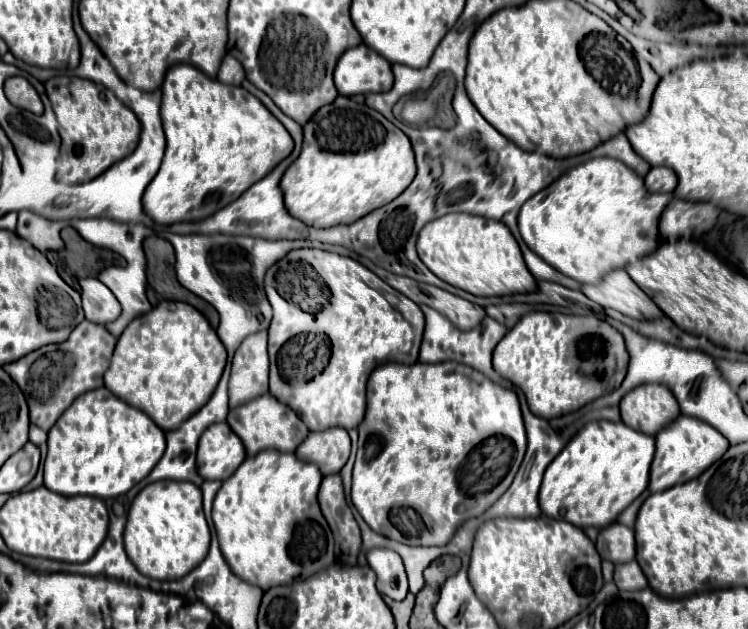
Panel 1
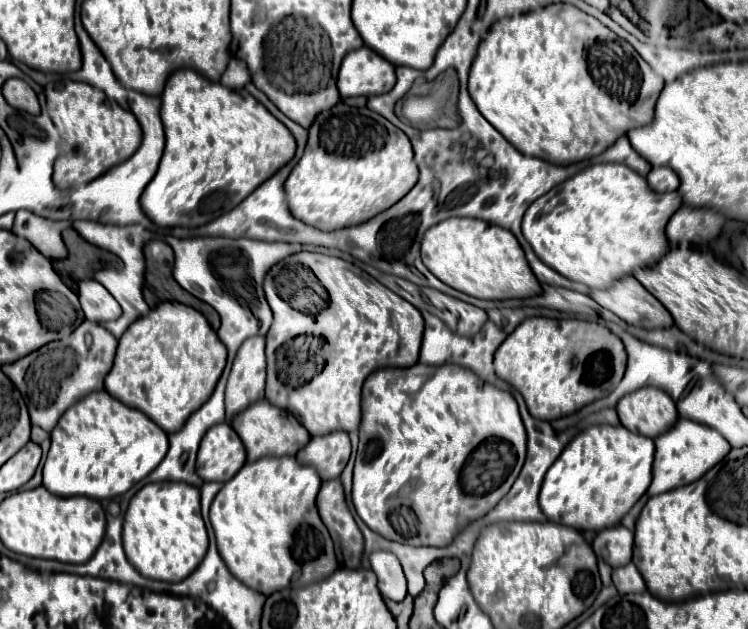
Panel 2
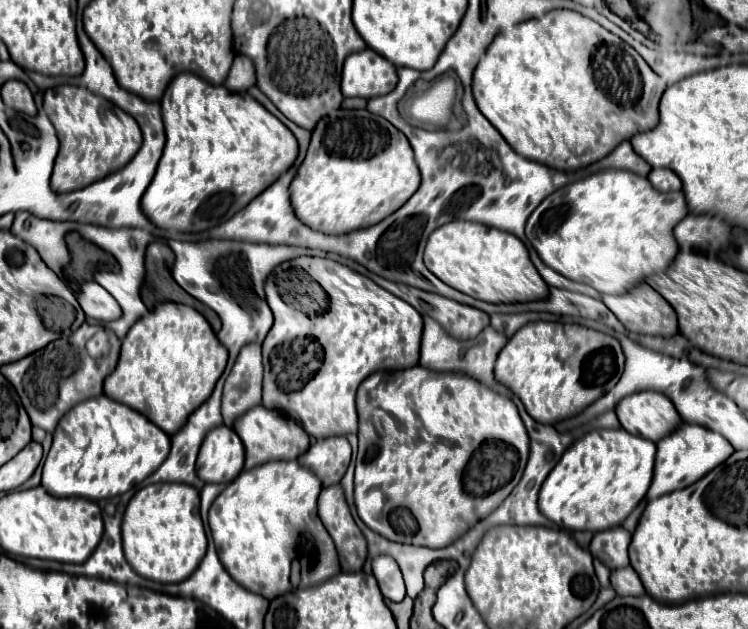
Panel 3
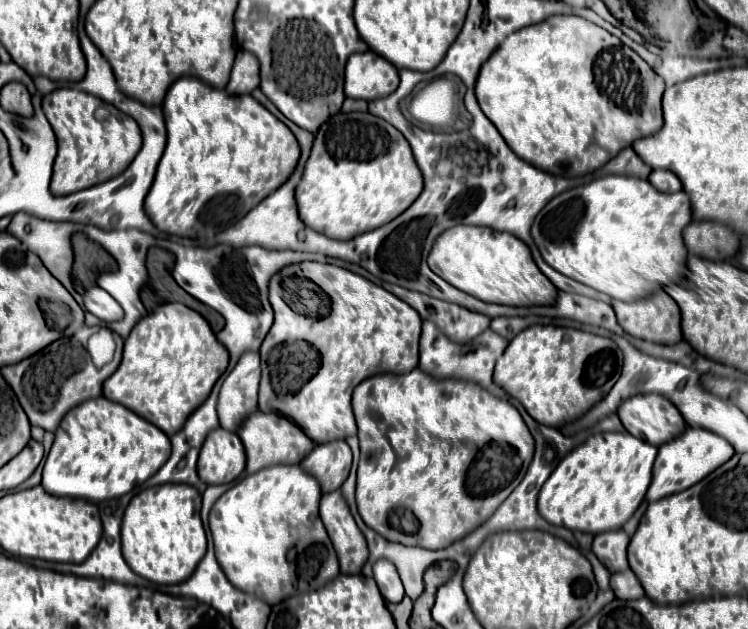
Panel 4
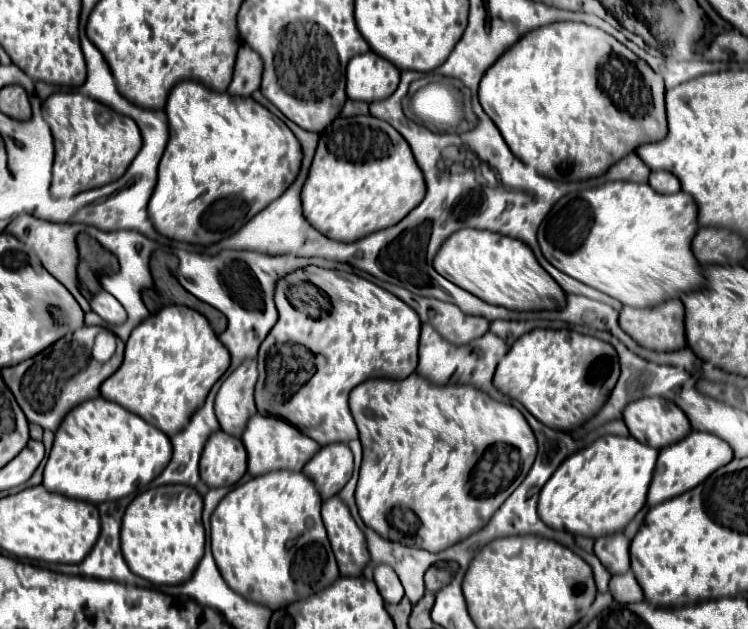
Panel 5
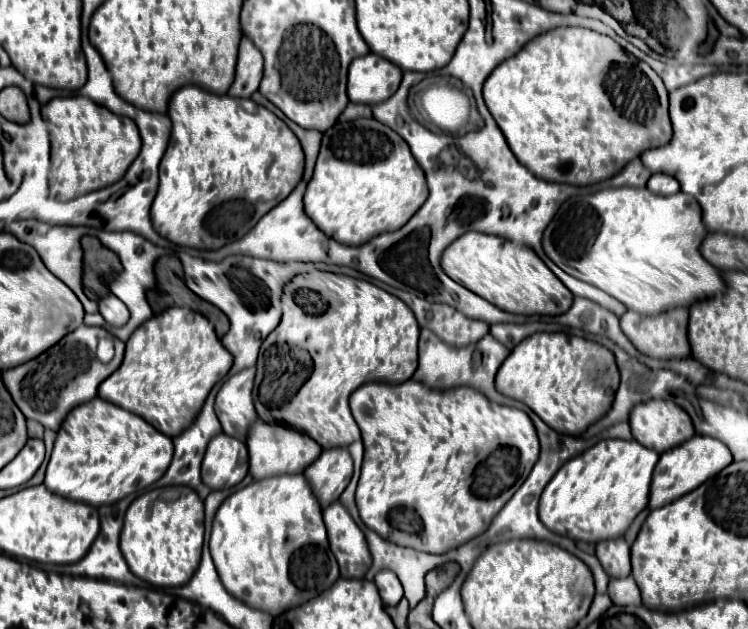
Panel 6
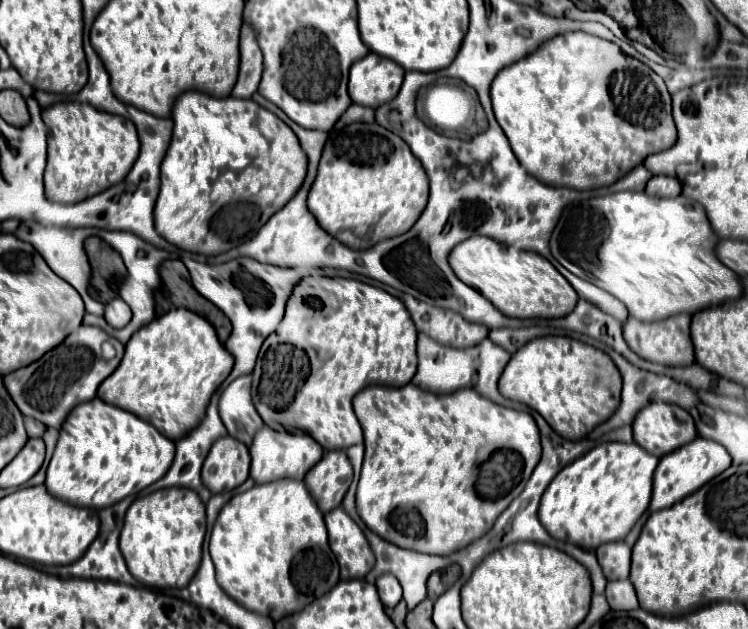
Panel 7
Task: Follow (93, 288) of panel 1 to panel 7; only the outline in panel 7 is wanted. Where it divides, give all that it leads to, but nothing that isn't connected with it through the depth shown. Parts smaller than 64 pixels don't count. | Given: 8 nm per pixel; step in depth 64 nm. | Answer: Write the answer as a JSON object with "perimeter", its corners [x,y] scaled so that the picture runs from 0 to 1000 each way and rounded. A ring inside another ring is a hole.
{"perimeter":[[[152,474],[139,486],[139,506],[150,521],[166,521],[174,512],[174,490],[163,474]]]}

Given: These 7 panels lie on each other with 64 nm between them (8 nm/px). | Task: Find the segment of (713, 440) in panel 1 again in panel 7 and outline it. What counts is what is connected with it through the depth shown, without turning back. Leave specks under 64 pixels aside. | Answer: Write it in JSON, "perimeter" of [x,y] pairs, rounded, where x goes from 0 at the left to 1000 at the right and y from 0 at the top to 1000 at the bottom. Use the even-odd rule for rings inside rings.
{"perimeter":[[[930,696],[930,700],[909,709],[906,715],[885,725],[877,747],[874,747],[869,814],[893,808],[901,798],[906,798],[909,792],[917,792],[920,785],[925,785],[936,773],[941,773],[941,766],[947,766],[947,760],[955,760],[957,754],[965,754],[976,738],[979,738],[979,728],[971,719],[971,712],[965,706],[960,706],[955,700],[944,700],[944,696]]]}

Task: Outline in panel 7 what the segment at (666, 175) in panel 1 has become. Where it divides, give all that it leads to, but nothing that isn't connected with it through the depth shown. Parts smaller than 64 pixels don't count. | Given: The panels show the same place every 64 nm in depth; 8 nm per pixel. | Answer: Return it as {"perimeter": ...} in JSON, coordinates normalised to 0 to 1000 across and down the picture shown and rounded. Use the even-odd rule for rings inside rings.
{"perimeter":[[[872,280],[864,293],[864,305],[880,315],[898,315],[909,308],[909,289],[896,280]]]}

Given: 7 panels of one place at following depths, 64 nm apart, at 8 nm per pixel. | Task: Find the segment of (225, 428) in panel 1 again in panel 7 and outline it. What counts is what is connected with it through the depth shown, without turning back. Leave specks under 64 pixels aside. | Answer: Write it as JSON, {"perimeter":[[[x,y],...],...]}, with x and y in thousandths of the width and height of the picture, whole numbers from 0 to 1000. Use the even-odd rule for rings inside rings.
{"perimeter":[[[310,693],[291,696],[270,741],[270,766],[283,785],[313,779],[332,760],[334,719],[329,706]]]}

